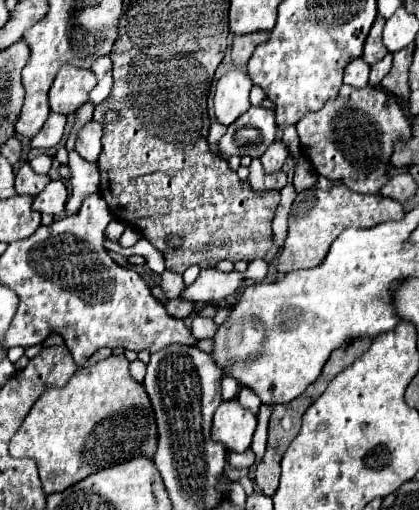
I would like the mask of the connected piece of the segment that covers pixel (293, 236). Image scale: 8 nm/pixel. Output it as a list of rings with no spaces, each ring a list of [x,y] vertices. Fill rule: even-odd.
[[[335,184],[331,190],[303,190],[297,194],[289,212],[289,234],[279,252],[277,270],[287,274],[291,270],[315,268],[323,262],[331,242],[335,242],[345,228],[371,228],[387,220],[399,220],[403,214],[403,204],[397,200],[381,194],[357,194],[343,184]]]

